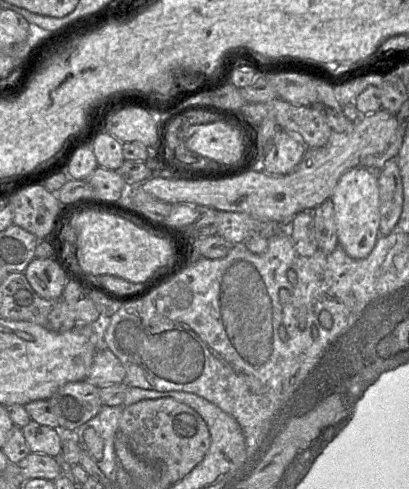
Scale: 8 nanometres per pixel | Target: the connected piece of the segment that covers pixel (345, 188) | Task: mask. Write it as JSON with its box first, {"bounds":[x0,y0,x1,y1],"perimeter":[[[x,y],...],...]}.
{"bounds":[331,167,380,259],"perimeter":[[[365,167],[352,168],[339,179],[331,201],[338,245],[353,259],[366,258],[379,237],[380,199],[377,171]]]}

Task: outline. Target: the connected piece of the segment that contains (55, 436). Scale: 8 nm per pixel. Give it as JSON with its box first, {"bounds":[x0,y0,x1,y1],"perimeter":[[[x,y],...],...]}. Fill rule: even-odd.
{"bounds":[22,420,62,458],"perimeter":[[[31,420],[22,432],[31,452],[60,458],[62,440],[58,430]]]}

